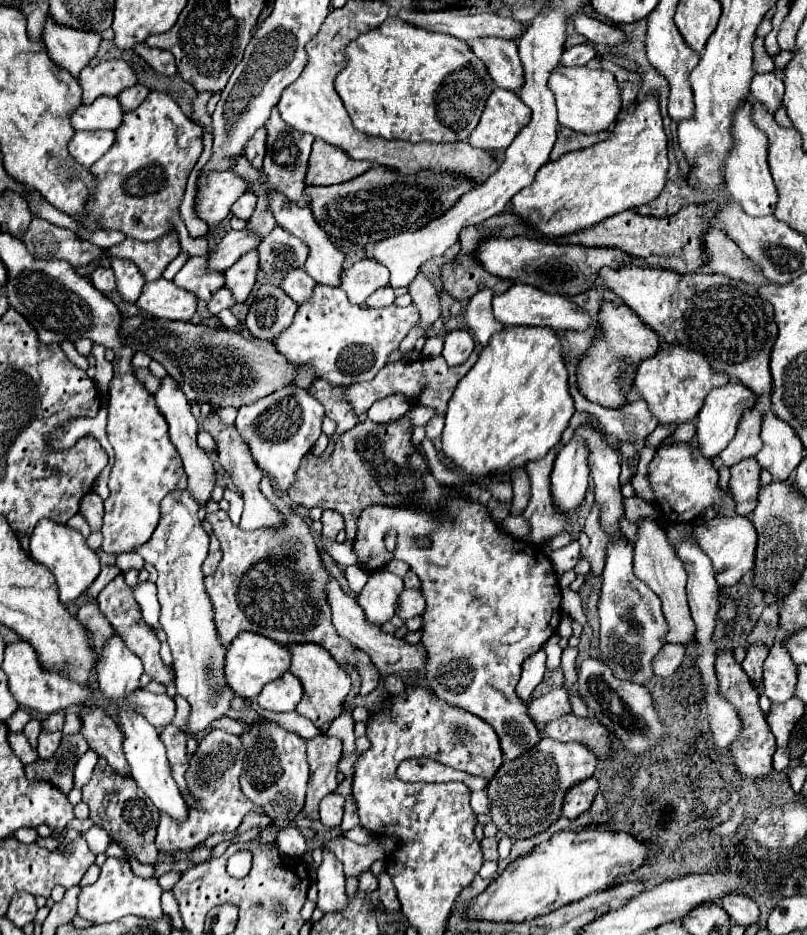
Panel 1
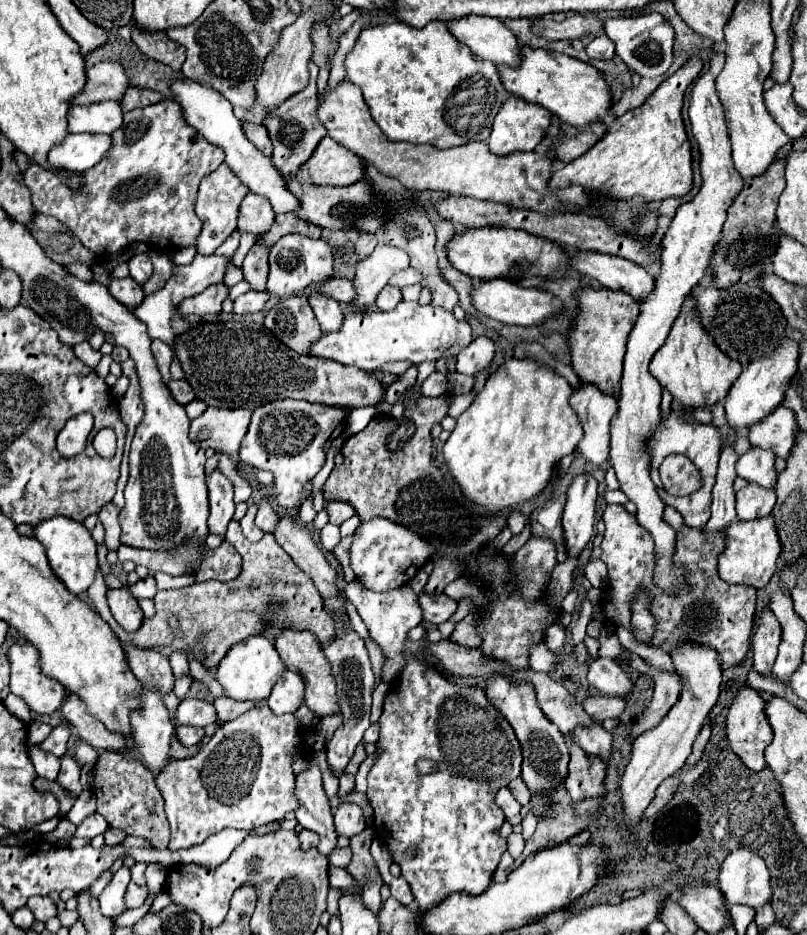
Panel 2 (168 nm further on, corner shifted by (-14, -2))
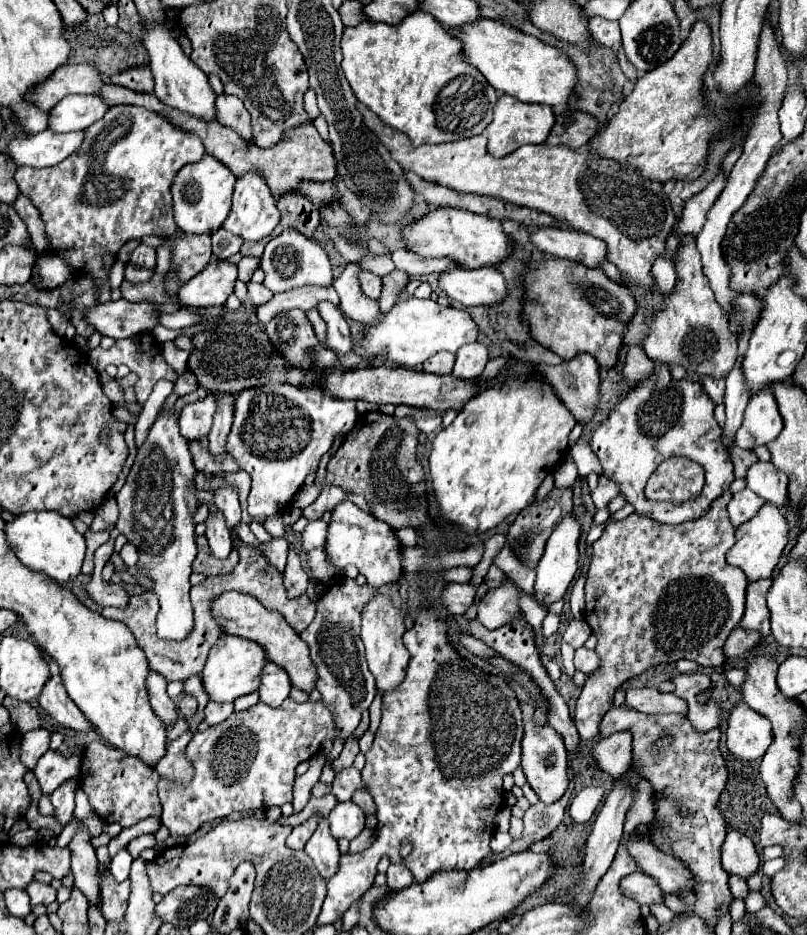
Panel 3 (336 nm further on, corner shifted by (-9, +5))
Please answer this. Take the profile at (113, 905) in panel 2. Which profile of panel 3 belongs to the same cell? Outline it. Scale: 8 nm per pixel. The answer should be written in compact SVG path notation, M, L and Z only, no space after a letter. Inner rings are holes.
M121 849L115 857L113 857L113 861L111 861L111 875L115 877L115 881L125 881L127 877L129 877L129 867L131 867L131 863L133 863L133 857L129 855L129 851L127 849Z

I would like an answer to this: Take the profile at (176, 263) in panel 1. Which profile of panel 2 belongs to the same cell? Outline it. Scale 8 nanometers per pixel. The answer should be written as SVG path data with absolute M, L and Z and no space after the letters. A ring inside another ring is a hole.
M220 164L208 178L202 180L200 190L198 190L198 200L196 200L196 214L202 220L202 232L198 236L198 254L210 256L214 250L236 230L236 218L238 218L238 208L244 196L250 190L230 172L226 164Z

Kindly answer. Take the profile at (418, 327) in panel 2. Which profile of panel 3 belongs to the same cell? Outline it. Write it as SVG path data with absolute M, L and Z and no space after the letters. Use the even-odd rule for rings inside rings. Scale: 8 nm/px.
M403 297L403 301L395 303L387 315L381 315L379 321L371 325L371 329L365 329L361 345L371 357L375 357L381 349L387 349L387 357L391 361L399 363L401 367L417 367L439 351L457 353L457 349L465 343L477 341L477 335L479 327L467 311L441 307L431 299L421 301L415 297Z

